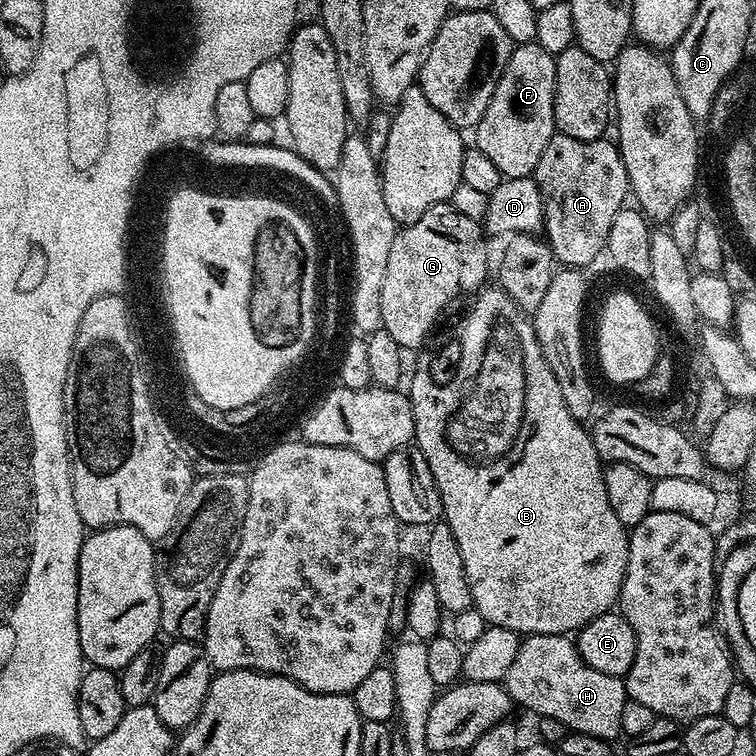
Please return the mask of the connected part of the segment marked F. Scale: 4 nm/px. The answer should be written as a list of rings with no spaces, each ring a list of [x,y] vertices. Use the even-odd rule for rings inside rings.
[[[538,43],[518,44],[513,47],[510,58],[506,62],[506,70],[498,78],[494,86],[494,94],[490,98],[490,106],[486,106],[486,114],[477,122],[474,129],[474,146],[498,166],[501,177],[513,180],[526,178],[535,173],[538,158],[550,143],[550,138],[557,135],[554,122],[554,86],[556,85],[556,58],[551,56]]]

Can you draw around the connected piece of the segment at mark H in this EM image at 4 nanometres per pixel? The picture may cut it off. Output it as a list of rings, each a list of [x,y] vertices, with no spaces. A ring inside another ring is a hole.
[[[527,635],[520,643],[518,654],[514,654],[514,662],[510,662],[510,670],[504,675],[503,687],[512,695],[513,705],[529,708],[548,720],[557,720],[565,724],[568,732],[594,734],[594,738],[602,738],[609,742],[615,741],[620,727],[626,724],[622,714],[622,706],[628,698],[621,677],[602,674],[602,670],[594,670],[594,666],[586,666],[578,654],[575,641],[569,636],[562,635]]]

